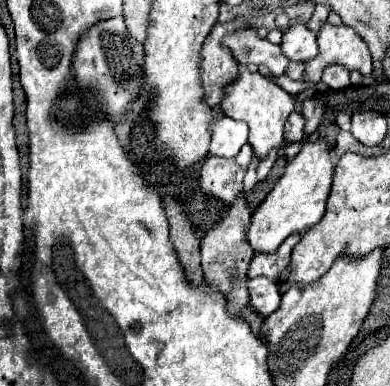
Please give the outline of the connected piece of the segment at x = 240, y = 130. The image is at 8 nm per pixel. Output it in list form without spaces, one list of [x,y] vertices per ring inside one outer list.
[[[222,116],[222,118],[216,118],[212,122],[210,134],[212,134],[212,140],[210,140],[208,156],[232,158],[246,144],[246,140],[248,140],[248,126],[244,122],[240,122],[240,120]]]

